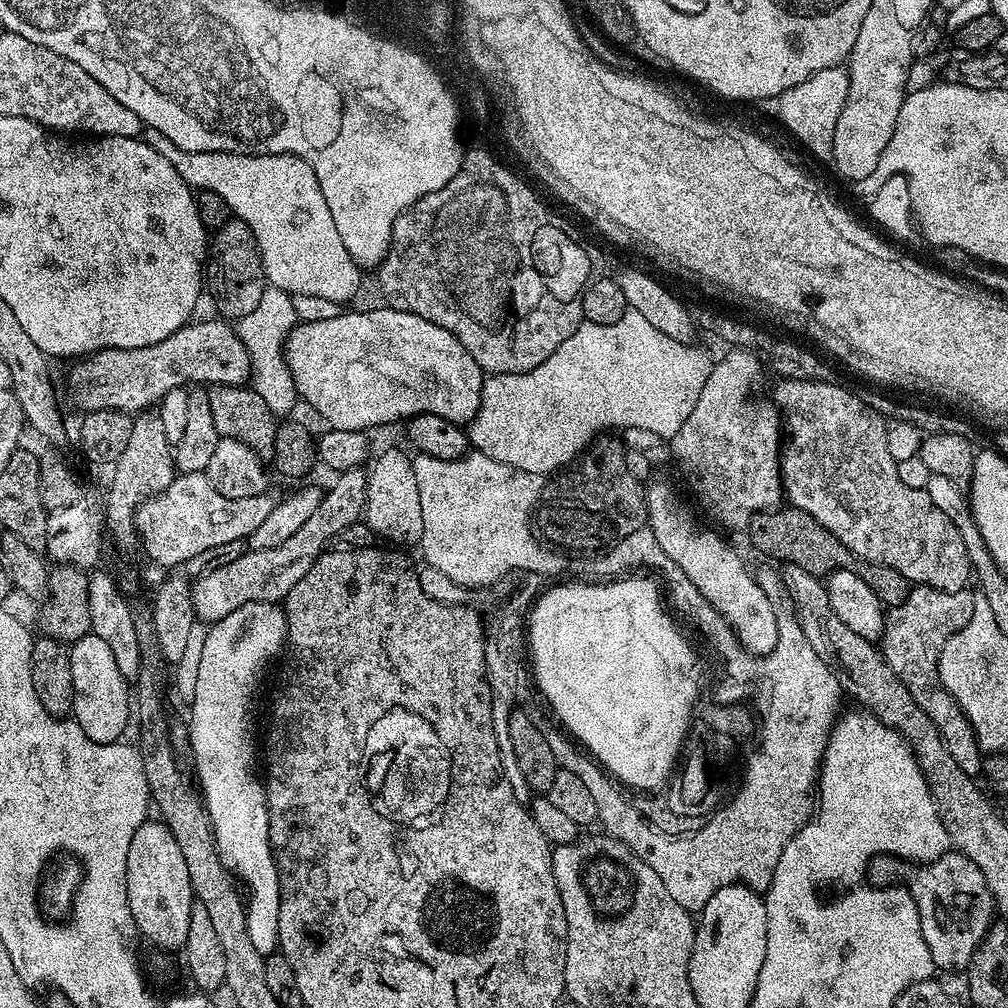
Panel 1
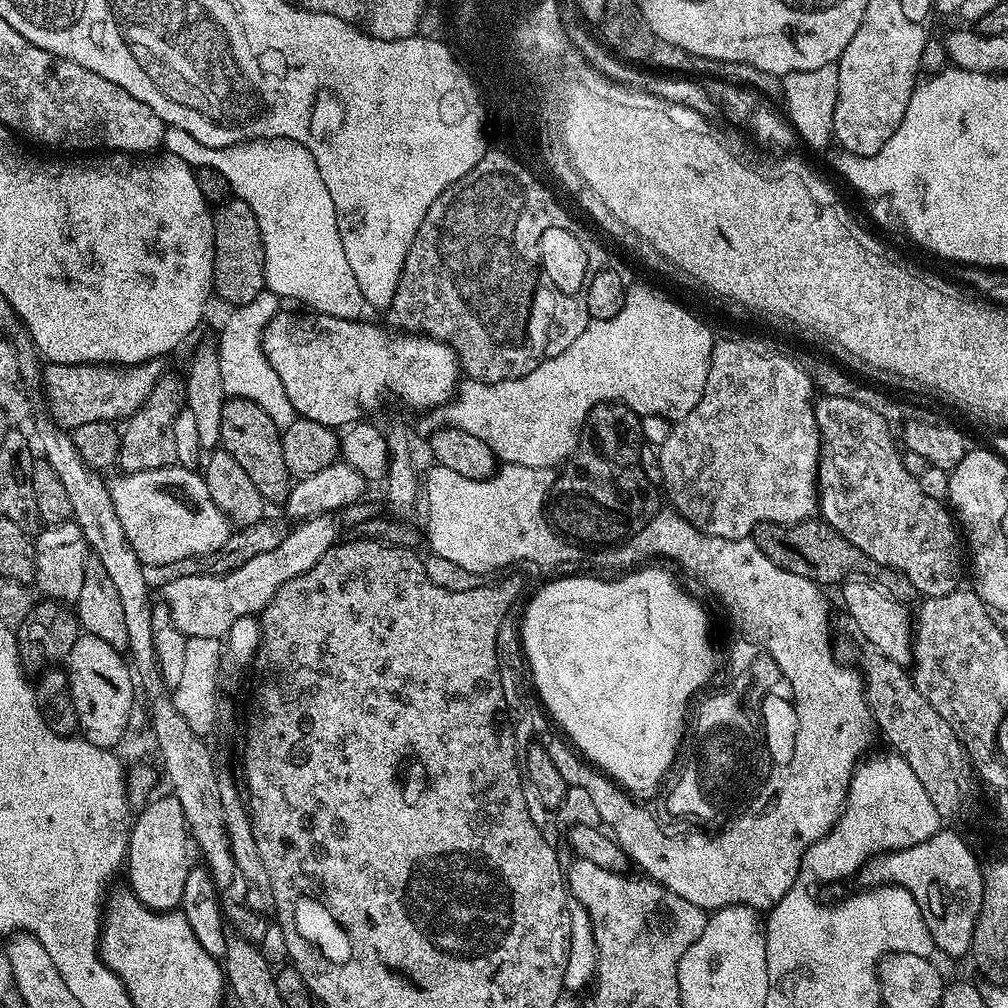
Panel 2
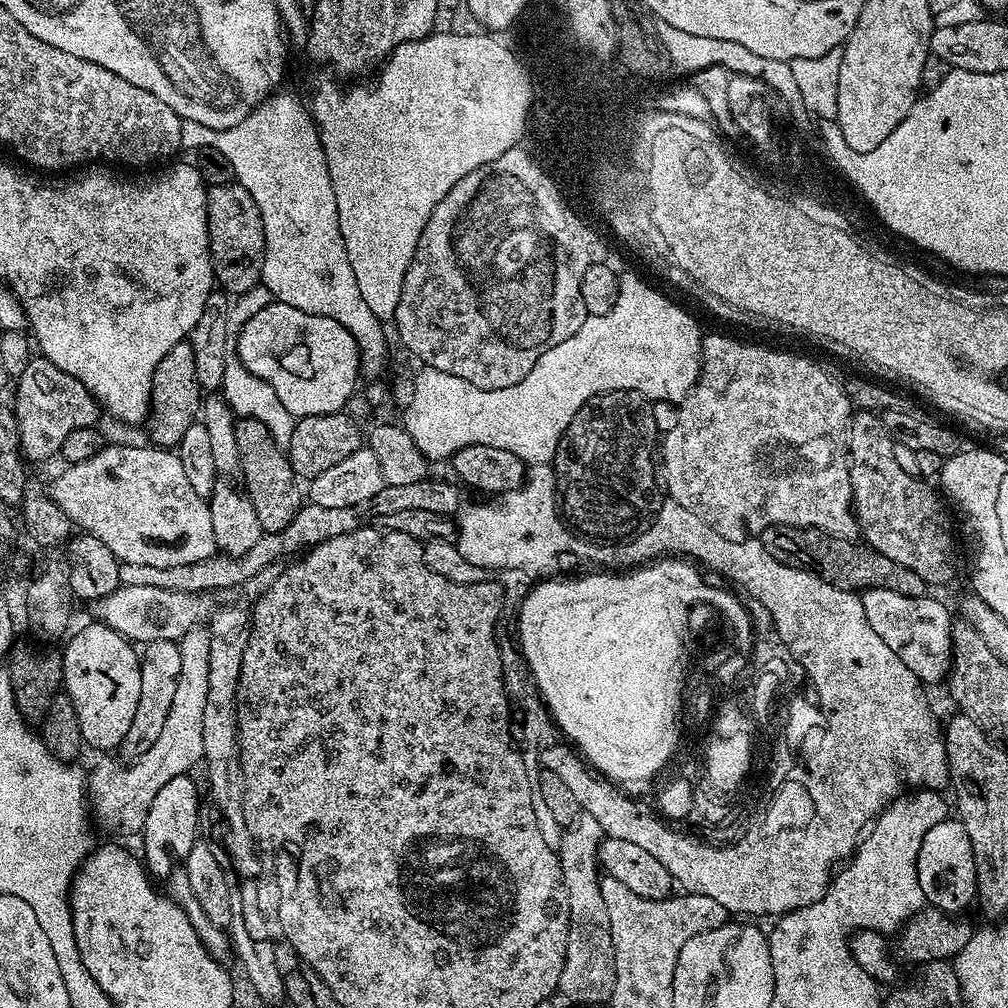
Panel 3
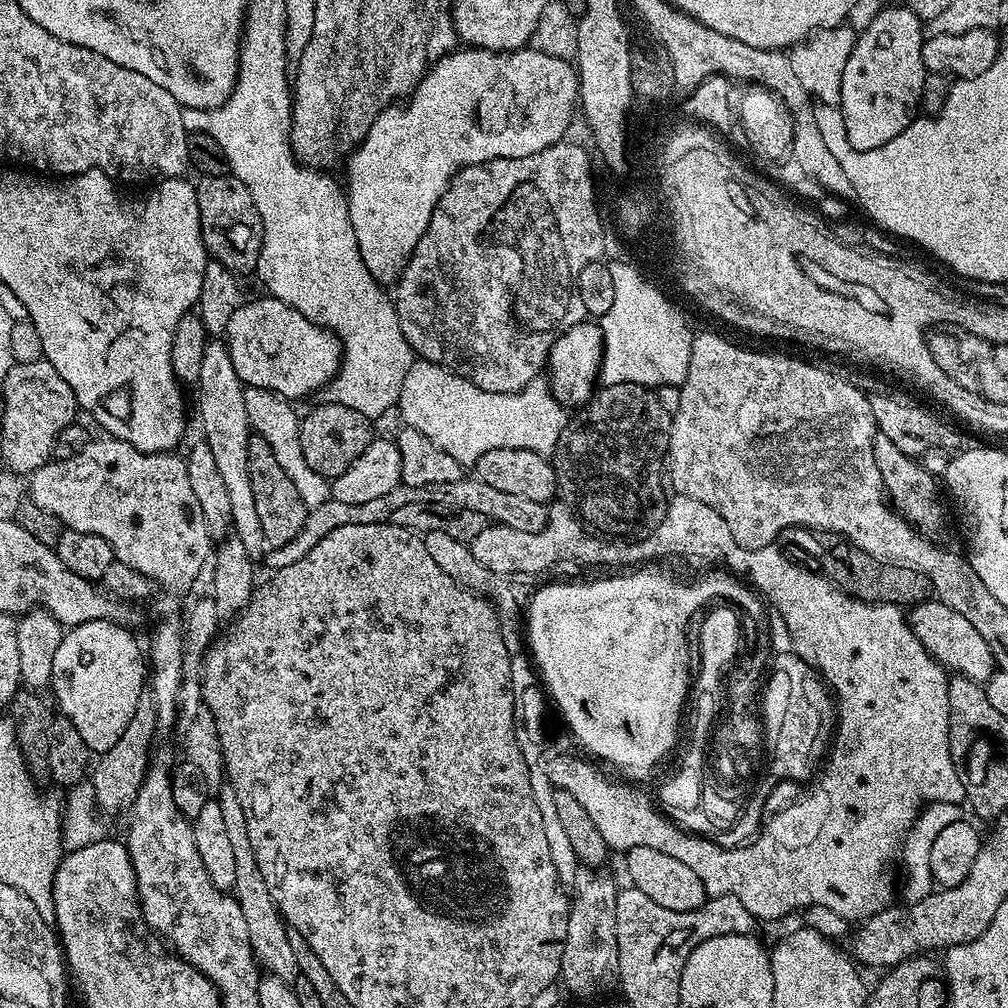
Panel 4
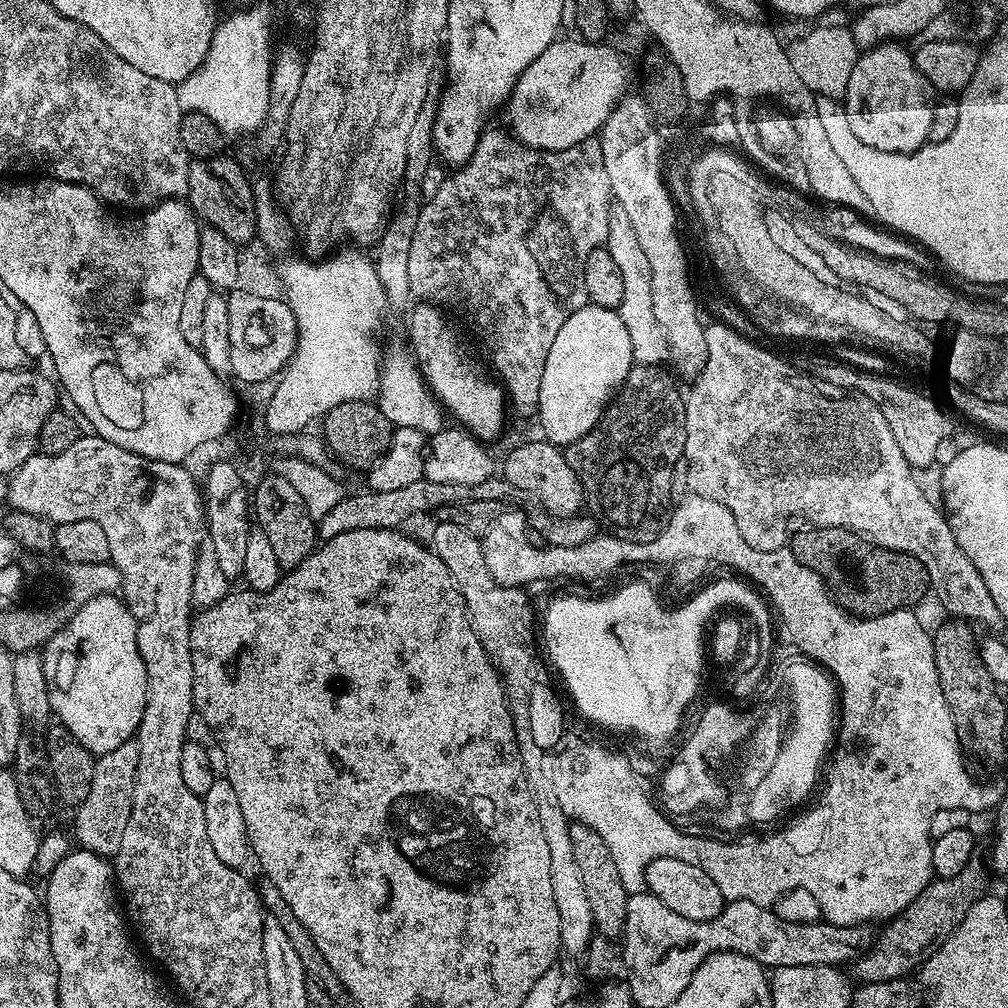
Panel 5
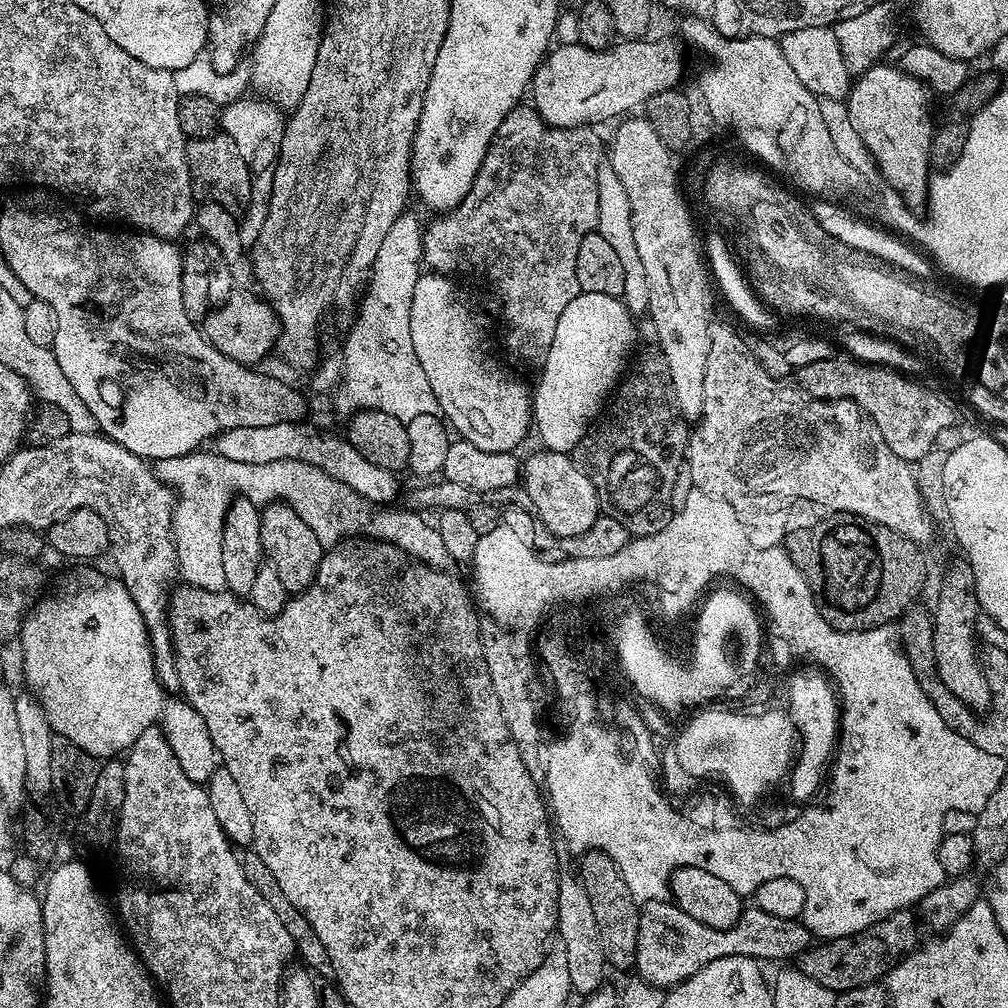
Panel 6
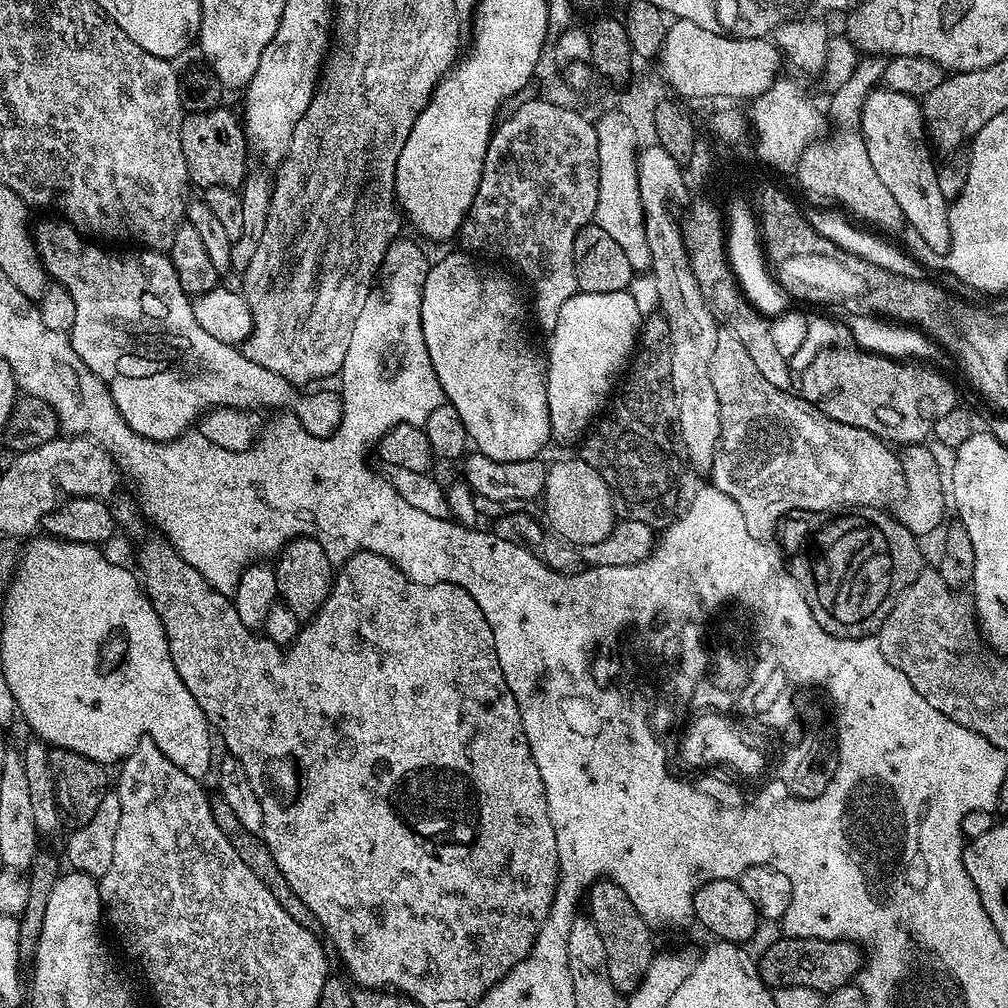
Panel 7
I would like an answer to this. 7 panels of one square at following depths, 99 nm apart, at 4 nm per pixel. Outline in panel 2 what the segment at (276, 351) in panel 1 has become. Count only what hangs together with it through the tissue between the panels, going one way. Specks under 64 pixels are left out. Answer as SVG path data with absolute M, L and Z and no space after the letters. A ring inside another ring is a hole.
M267 290L259 292L250 302L235 305L220 328L218 347L225 397L246 398L254 402L254 406L262 406L262 411L274 418L274 426L283 430L290 427L298 417L294 406L290 406L290 398L286 398L286 386L282 386L278 373L274 371L274 366L270 366L264 353L264 331L281 308L281 297Z

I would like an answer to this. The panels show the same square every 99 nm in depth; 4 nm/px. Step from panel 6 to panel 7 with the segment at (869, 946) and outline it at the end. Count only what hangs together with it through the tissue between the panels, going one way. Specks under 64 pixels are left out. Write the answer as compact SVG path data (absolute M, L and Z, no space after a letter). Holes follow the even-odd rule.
M779 938L761 956L758 956L760 977L769 988L806 986L810 990L827 994L857 979L862 967L861 945L850 940L823 940L822 938Z

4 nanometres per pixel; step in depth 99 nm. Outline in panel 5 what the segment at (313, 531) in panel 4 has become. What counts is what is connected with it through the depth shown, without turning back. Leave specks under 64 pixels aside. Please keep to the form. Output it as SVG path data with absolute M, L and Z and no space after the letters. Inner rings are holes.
M427 479L414 482L410 486L402 486L402 490L374 492L363 490L357 496L345 495L318 522L318 536L321 541L334 538L338 534L346 534L346 530L370 530L371 528L396 528L403 520L416 516L419 512L437 511L445 504L453 504L458 500L468 500L468 490L462 485L432 482Z

